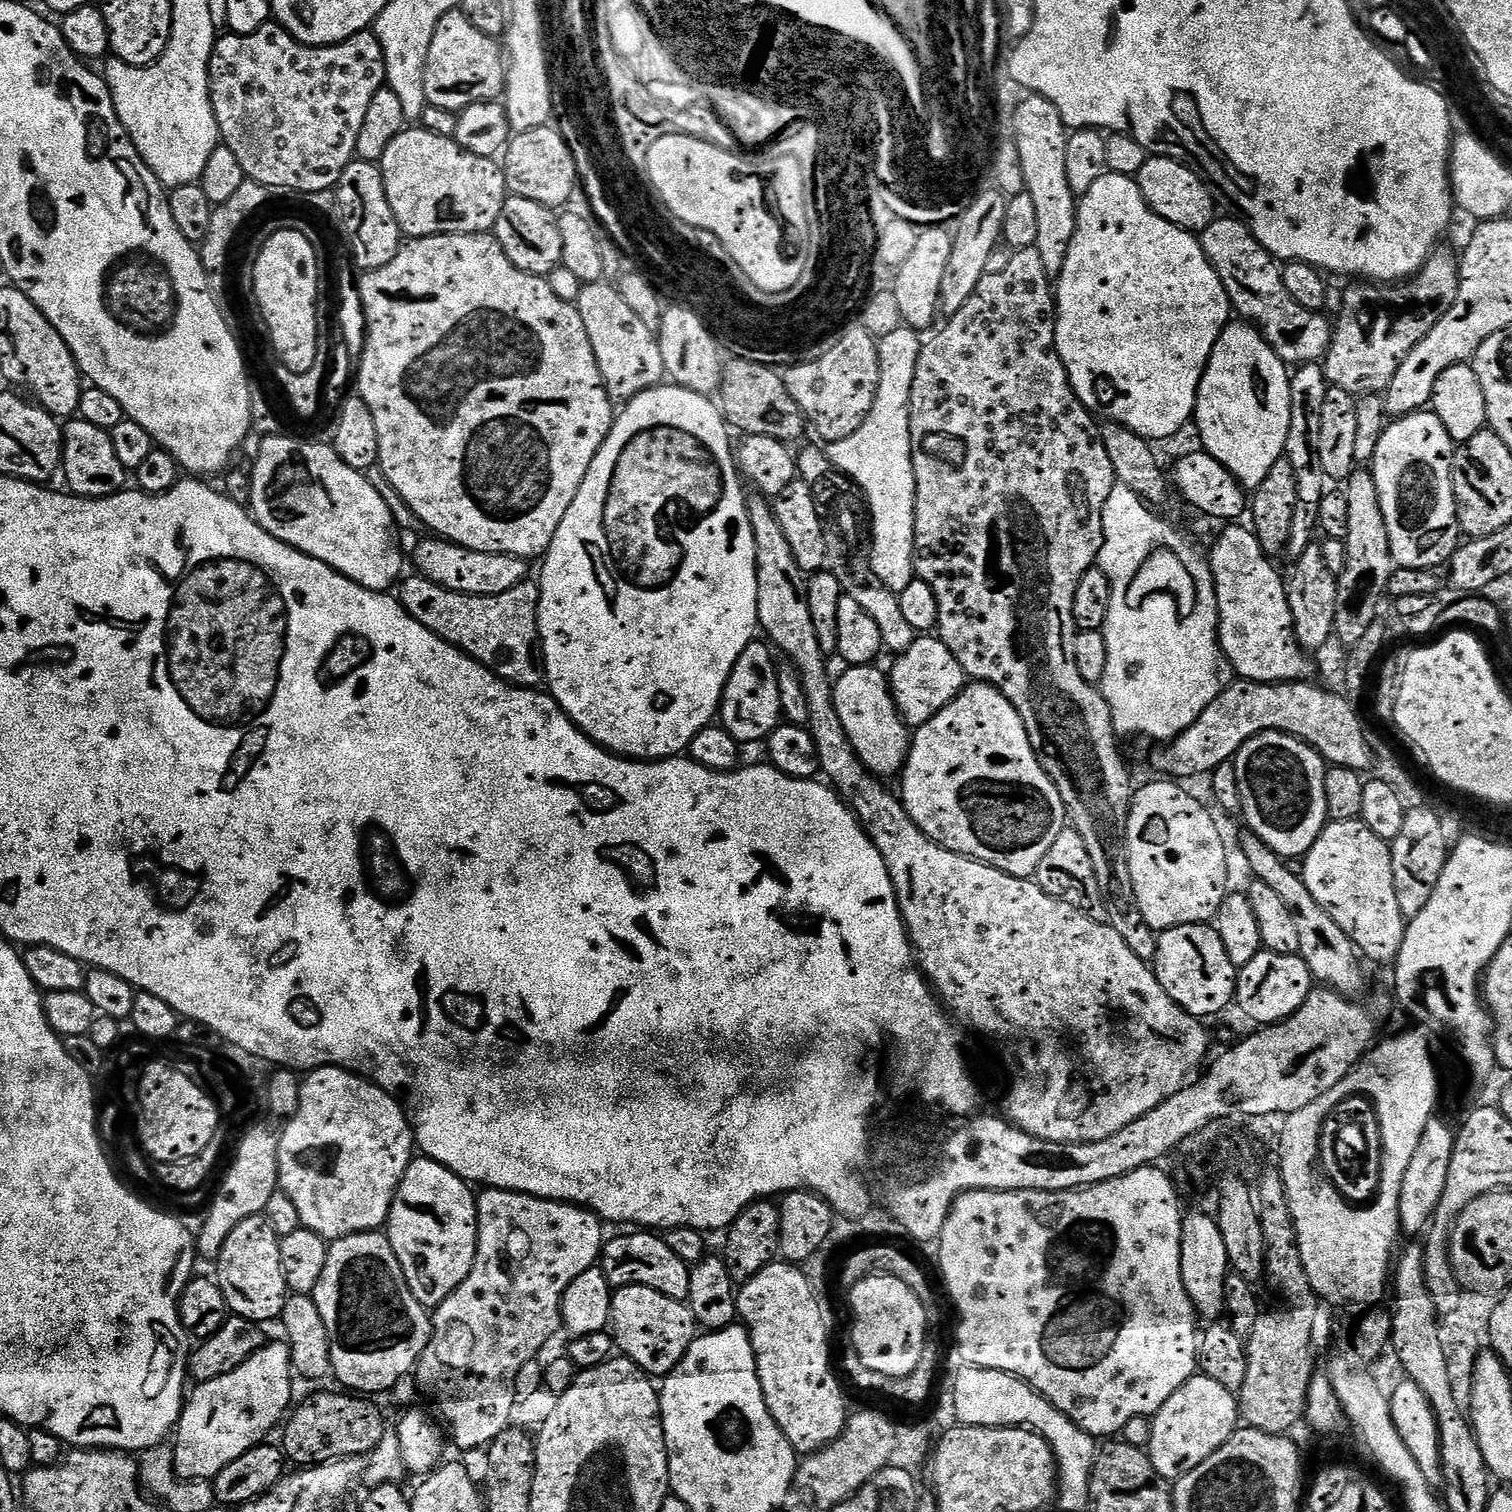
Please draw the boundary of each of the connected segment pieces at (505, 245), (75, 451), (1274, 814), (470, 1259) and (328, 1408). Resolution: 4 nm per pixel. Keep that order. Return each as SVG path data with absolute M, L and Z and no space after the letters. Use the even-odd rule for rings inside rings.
M509 195L502 206L494 235L506 258L510 258L518 270L546 278L555 268L561 267L562 234L558 234L558 216L551 208L530 202L530 198Z
M79 418L69 419L63 425L64 458L62 461L62 477L68 485L67 491L74 496L89 496L90 499L112 496L115 492L125 491L130 480L129 469L118 462L118 454L114 451L111 433L104 428L93 426L90 422Z
M1263 732L1245 742L1234 757L1238 774L1238 794L1242 798L1240 812L1249 824L1251 835L1258 837L1285 858L1303 858L1314 846L1318 834L1329 823L1326 810L1326 761L1309 744L1303 744L1284 732Z
M413 1159L392 1199L386 1235L414 1298L425 1306L442 1303L474 1266L478 1226L473 1189L438 1161Z
M316 1392L308 1396L287 1417L284 1428L282 1451L296 1466L325 1464L328 1460L341 1460L347 1456L366 1454L382 1442L386 1434L384 1412L375 1404L375 1399L360 1394L340 1392ZM293 1415L293 1416L292 1416ZM292 1416L292 1417L291 1417ZM288 1424L288 1425L287 1425Z

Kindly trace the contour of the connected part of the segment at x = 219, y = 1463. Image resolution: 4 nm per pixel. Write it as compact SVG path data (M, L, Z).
M268 1342L230 1374L197 1383L184 1401L174 1433L176 1473L188 1480L213 1481L234 1458L242 1458L246 1450L265 1443L272 1427L285 1419L293 1403L292 1380L292 1355L287 1343Z

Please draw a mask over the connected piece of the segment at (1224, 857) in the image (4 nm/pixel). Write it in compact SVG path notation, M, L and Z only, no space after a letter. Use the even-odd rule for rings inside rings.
M1171 779L1156 780L1153 784L1144 784L1135 789L1132 793L1132 805L1130 806L1130 818L1126 826L1126 850L1130 862L1130 882L1134 882L1134 898L1138 898L1138 910L1142 910L1144 923L1150 925L1153 932L1159 934L1168 928L1182 926L1183 924L1207 924L1215 921L1218 910L1222 906L1224 897L1229 895L1228 888L1228 848L1224 845L1224 836L1216 825L1214 817L1208 813L1208 808L1200 800L1195 800L1184 788L1179 788L1179 783Z

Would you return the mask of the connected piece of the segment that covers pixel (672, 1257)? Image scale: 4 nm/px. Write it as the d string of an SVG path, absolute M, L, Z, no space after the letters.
M632 1230L629 1236L616 1236L605 1243L600 1251L598 1267L606 1274L613 1289L626 1286L646 1286L666 1294L670 1298L687 1301L690 1290L690 1265L682 1262L670 1246L666 1246L663 1235L653 1234L648 1230Z

